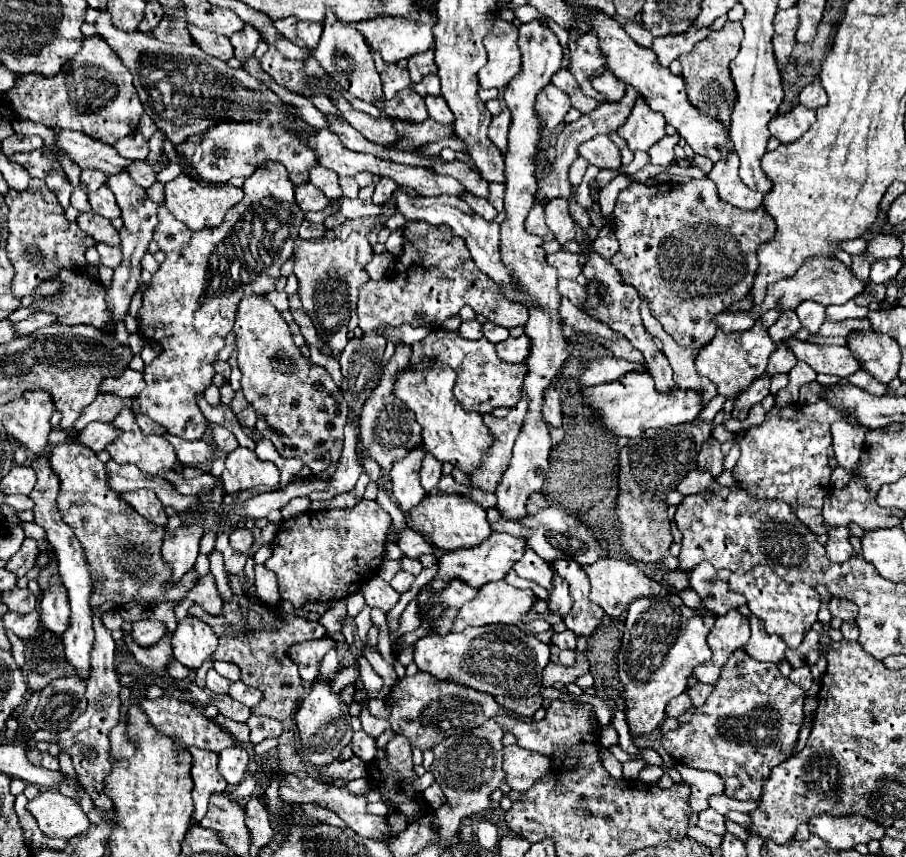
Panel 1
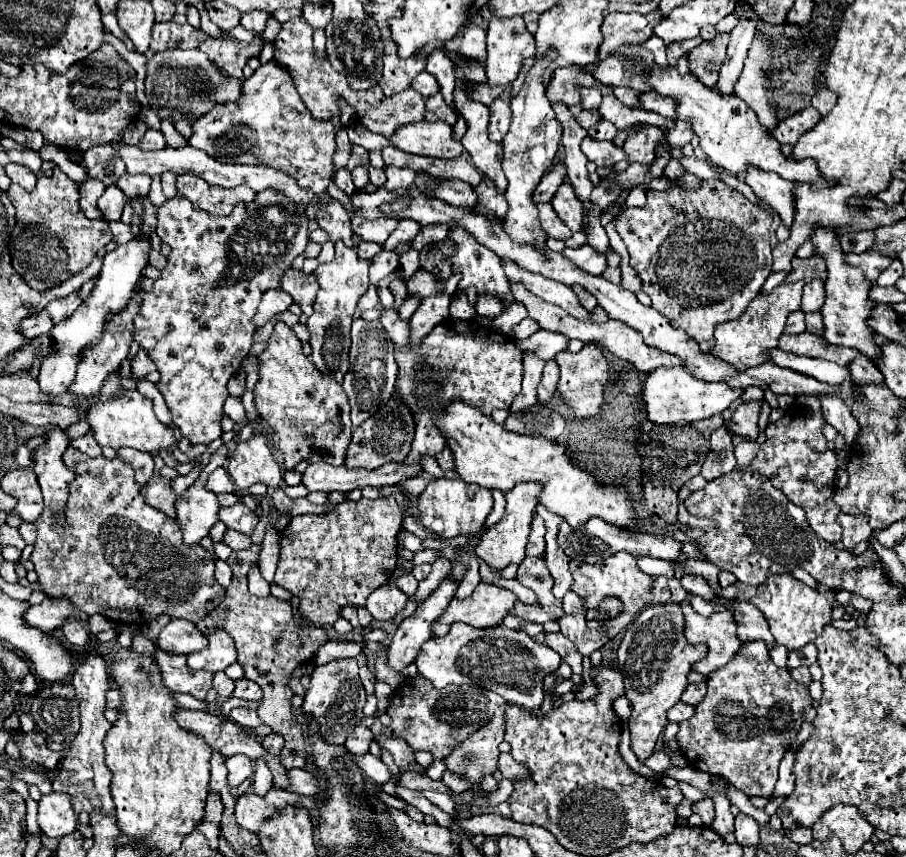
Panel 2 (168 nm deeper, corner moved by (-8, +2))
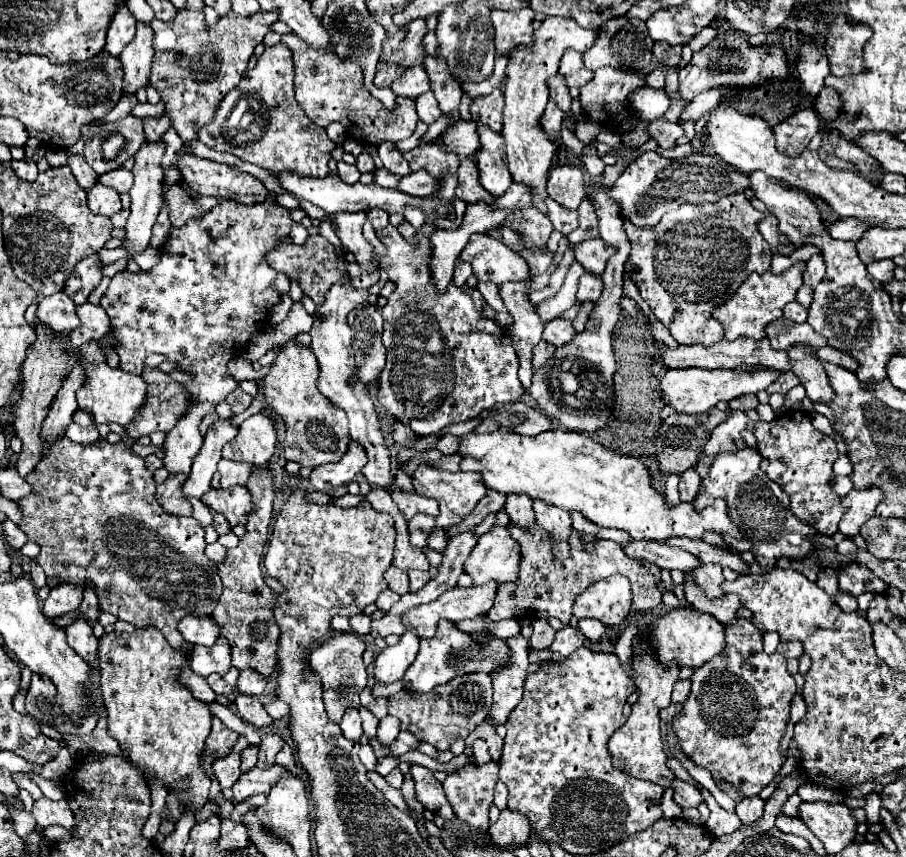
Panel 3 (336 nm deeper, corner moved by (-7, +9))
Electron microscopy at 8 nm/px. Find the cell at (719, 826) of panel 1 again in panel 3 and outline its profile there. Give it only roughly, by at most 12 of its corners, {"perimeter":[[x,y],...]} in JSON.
{"perimeter":[[674,780],[674,800],[682,808],[698,808],[702,794],[684,780]]}

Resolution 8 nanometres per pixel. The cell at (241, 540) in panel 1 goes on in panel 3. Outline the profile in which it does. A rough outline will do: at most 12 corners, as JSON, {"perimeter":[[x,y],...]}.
{"perimeter":[[244,486],[212,488],[202,502],[224,514],[232,528],[244,526],[252,496]]}

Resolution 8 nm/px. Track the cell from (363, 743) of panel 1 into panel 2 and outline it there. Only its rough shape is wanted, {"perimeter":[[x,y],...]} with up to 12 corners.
{"perimeter":[[357,725],[345,747],[353,755],[367,753],[373,733]]}

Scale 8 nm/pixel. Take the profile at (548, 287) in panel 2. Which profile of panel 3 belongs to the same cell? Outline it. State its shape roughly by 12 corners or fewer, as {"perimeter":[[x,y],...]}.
{"perimeter":[[484,234],[460,254],[480,282],[534,280],[522,256]]}

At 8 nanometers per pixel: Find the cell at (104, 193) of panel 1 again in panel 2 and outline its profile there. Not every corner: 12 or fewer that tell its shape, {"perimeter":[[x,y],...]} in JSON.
{"perimeter":[[111,185],[97,207],[107,221],[119,221],[127,197]]}

